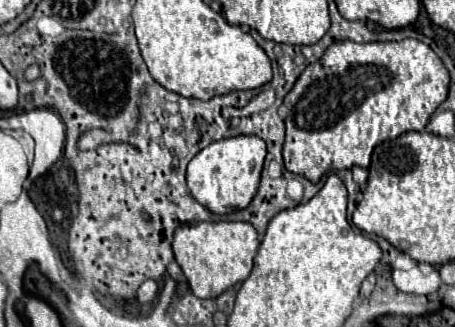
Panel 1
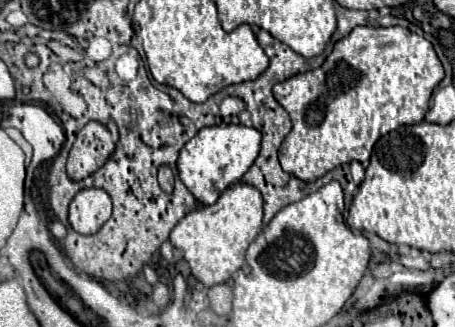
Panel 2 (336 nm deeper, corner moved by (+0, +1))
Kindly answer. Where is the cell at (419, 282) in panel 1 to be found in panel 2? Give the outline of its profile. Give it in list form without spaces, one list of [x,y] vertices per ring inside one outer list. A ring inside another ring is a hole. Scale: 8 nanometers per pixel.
[[[404,254],[400,256],[400,264],[404,264],[406,268],[416,268],[416,270],[428,270],[430,264],[422,254]]]

